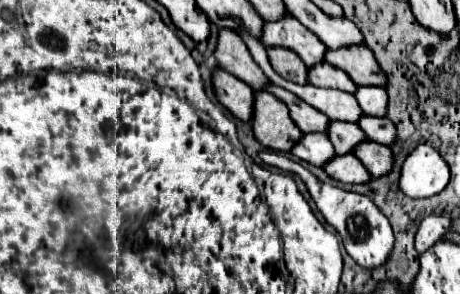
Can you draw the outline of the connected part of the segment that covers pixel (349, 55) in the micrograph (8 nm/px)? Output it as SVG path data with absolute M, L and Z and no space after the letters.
M366 45L342 47L338 51L328 51L326 61L350 75L350 79L360 87L386 87L384 73L376 63L376 57Z

